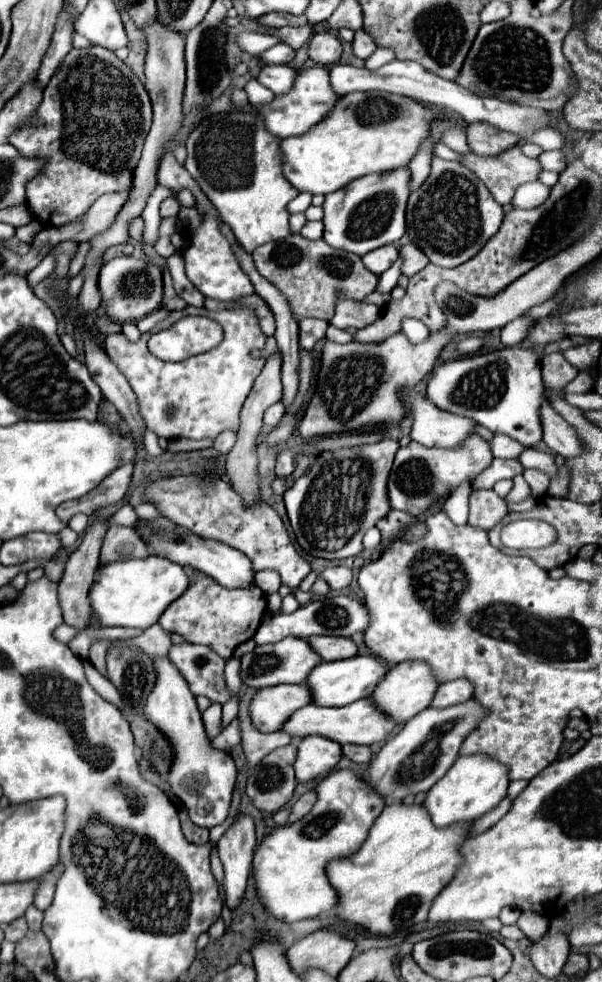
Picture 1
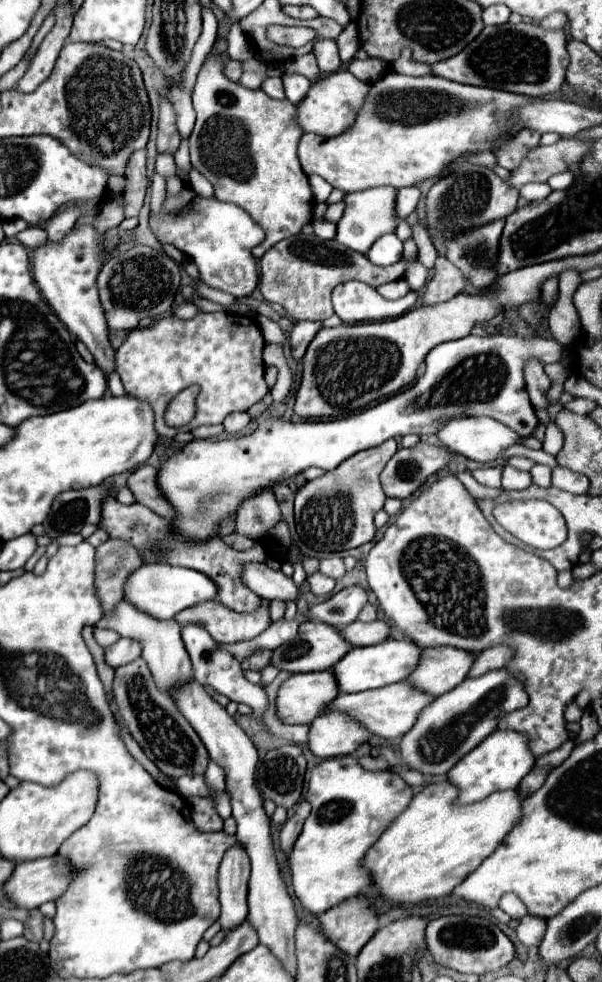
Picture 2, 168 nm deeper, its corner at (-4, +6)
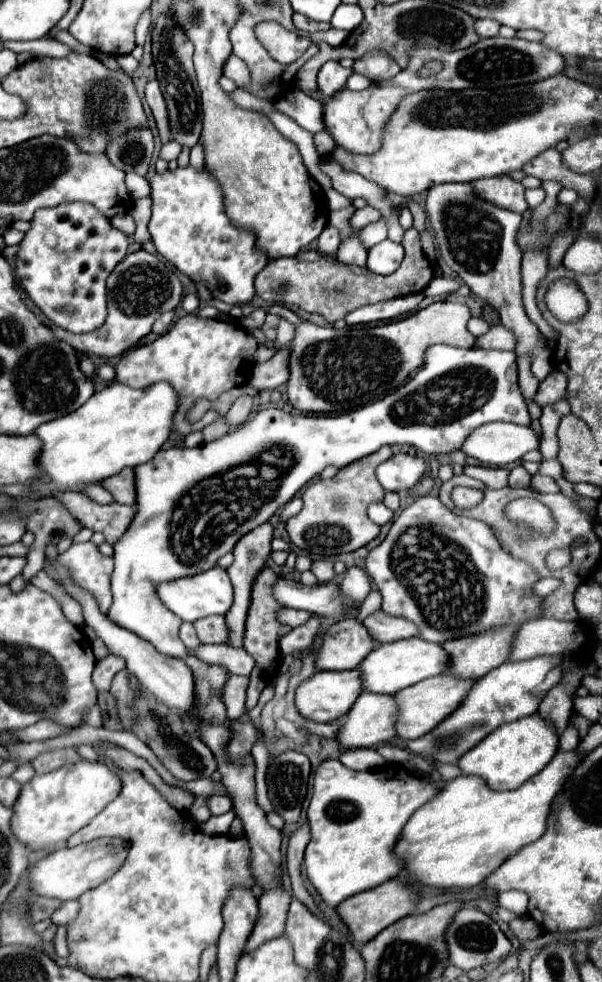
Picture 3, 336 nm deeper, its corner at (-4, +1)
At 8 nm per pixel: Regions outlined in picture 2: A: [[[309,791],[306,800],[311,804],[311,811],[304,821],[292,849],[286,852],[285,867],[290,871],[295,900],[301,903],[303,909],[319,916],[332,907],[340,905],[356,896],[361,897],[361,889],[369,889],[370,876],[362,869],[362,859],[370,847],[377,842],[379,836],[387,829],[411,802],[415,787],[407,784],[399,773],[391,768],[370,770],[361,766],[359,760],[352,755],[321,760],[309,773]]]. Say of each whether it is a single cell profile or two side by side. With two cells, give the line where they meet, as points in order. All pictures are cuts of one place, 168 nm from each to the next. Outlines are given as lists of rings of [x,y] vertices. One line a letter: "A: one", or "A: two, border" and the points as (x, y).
A: one

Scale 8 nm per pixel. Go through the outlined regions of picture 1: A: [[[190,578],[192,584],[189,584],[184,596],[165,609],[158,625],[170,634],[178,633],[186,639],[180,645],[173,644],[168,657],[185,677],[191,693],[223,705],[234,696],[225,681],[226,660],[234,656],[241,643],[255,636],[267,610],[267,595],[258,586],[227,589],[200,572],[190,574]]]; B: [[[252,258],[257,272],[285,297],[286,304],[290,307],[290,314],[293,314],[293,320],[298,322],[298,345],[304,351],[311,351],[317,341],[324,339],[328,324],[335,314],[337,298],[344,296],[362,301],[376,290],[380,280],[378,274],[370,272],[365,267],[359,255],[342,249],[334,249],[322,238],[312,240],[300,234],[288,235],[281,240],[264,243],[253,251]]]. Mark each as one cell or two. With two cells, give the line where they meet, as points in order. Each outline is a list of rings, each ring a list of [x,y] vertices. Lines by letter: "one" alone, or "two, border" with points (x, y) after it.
A: two, border (186, 642), (192, 641), (199, 644), (207, 644), (225, 660)
B: two, border (298, 322), (302, 318), (313, 317), (328, 323)

